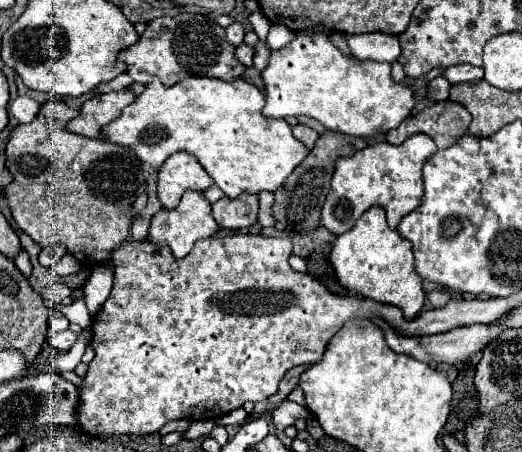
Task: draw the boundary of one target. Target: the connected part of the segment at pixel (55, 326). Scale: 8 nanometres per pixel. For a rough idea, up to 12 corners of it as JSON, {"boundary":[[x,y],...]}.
{"boundary":[[60,308],[50,310],[50,332],[68,328],[68,318]]}

